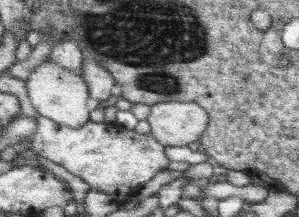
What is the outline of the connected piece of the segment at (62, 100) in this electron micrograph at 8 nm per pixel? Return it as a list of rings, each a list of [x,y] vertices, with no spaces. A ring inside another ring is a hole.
[[[47,58],[41,65],[32,69],[25,81],[25,87],[31,105],[37,109],[39,115],[55,120],[55,123],[75,128],[81,127],[89,121],[91,113],[87,108],[89,89],[81,74],[71,73]]]

